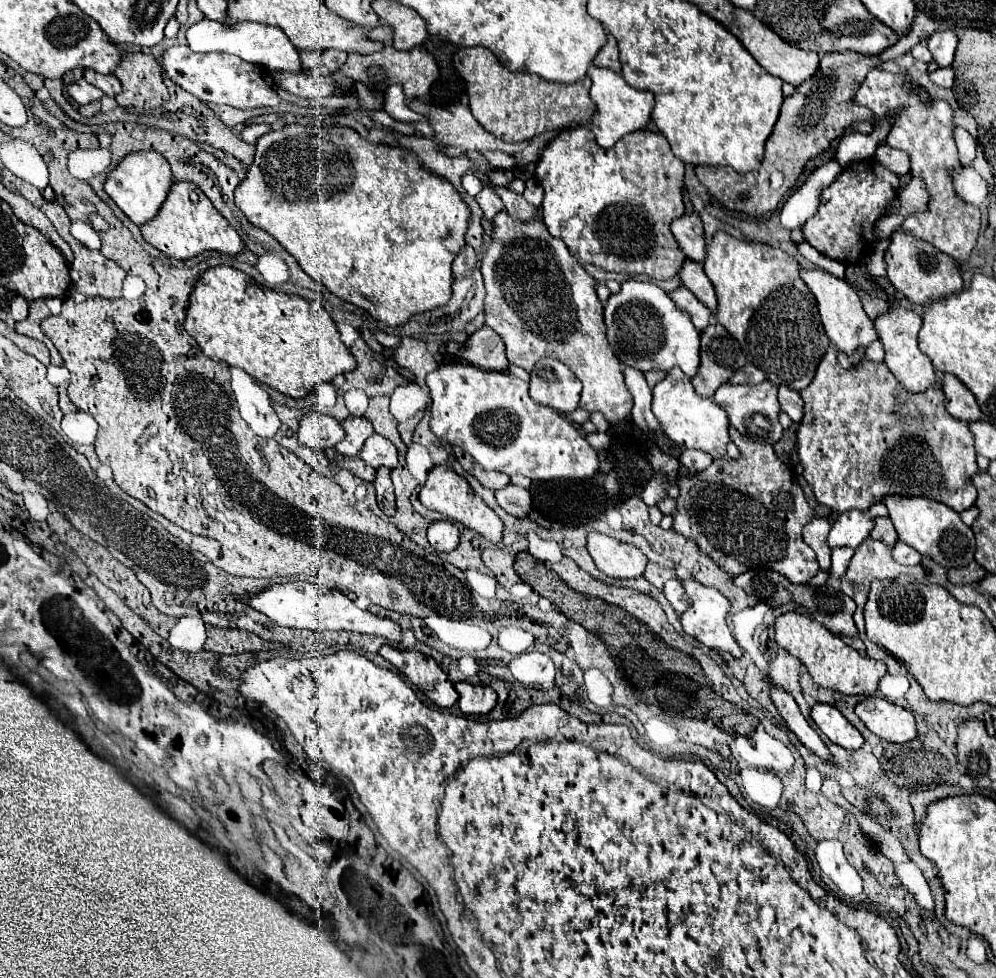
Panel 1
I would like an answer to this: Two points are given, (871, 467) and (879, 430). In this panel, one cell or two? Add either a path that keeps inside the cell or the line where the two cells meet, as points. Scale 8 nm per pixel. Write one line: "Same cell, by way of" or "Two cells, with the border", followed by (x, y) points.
Same cell, by way of (873, 449)

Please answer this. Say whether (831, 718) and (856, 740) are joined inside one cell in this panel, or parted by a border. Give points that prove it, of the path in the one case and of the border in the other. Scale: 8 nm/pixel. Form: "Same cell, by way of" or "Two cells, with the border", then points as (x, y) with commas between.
Same cell, by way of (844, 733)

